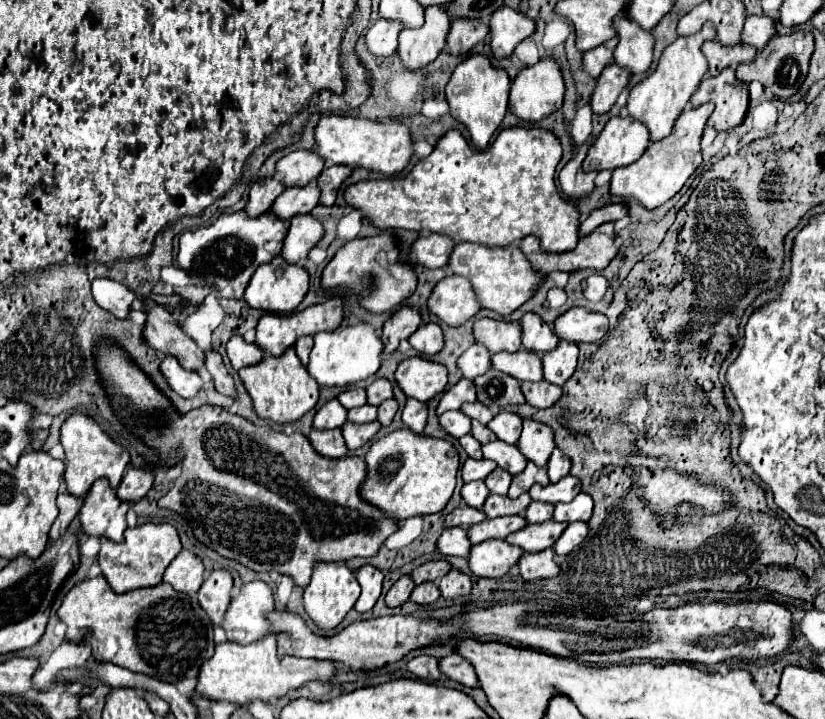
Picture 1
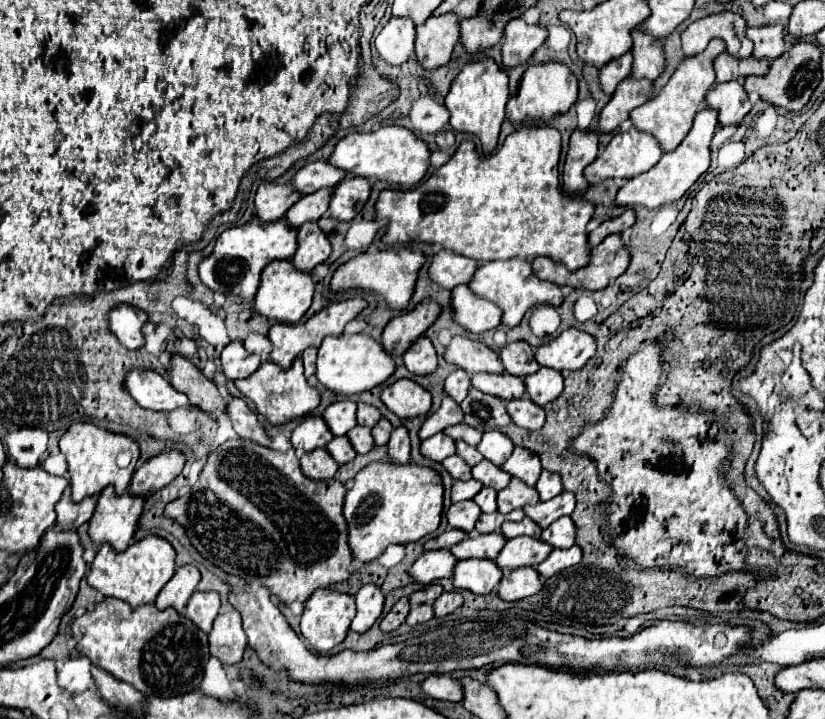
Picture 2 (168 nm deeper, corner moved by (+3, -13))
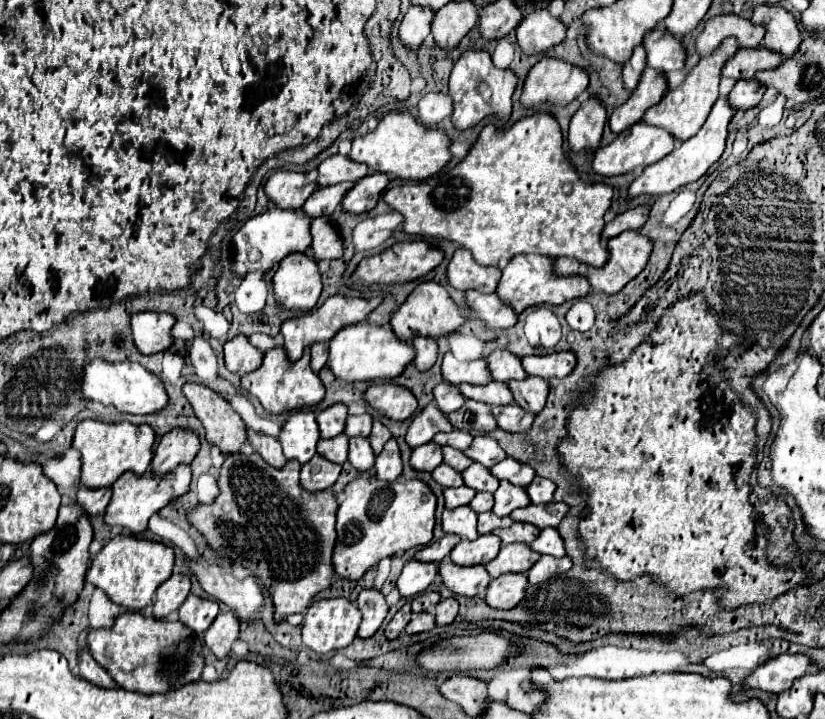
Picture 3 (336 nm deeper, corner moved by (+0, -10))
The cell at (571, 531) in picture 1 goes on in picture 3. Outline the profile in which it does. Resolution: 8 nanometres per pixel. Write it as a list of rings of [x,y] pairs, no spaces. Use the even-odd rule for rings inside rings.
[[[542,556],[530,570],[528,570],[528,582],[530,584],[540,584],[550,580],[556,574],[564,574],[572,568],[572,558],[554,558],[554,556]]]

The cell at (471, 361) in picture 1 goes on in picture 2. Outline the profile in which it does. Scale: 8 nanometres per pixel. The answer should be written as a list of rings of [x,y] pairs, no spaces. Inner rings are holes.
[[[461,369],[453,371],[453,373],[445,379],[445,385],[443,385],[445,393],[447,393],[455,403],[461,403],[461,401],[467,397],[469,387],[471,387],[471,383],[469,383],[469,373],[465,373],[465,371],[461,371]]]

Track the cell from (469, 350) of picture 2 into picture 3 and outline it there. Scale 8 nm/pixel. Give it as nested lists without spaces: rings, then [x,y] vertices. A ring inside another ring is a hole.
[[[452,352],[444,354],[442,376],[452,384],[470,382],[470,384],[488,384],[492,380],[486,358],[478,360],[458,360]]]

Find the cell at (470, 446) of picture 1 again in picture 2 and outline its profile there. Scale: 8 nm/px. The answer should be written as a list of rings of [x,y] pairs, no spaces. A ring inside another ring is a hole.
[[[451,455],[451,457],[445,459],[441,465],[449,471],[449,475],[451,475],[453,479],[461,479],[461,481],[469,481],[469,479],[471,479],[471,469],[469,469],[469,465],[467,465],[461,457],[457,457],[457,455]]]

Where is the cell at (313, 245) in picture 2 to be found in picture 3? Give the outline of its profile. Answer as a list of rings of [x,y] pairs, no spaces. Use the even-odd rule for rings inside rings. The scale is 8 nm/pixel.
[[[322,216],[312,220],[312,246],[310,254],[316,262],[342,258],[342,238],[332,226],[332,222]]]

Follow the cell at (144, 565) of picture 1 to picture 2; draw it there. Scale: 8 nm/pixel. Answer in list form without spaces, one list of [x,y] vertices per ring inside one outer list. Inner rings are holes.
[[[149,535],[129,545],[121,553],[113,551],[111,545],[101,545],[101,549],[95,555],[95,561],[91,563],[87,581],[105,597],[115,597],[127,601],[133,607],[139,607],[145,603],[153,603],[157,593],[173,577],[173,573],[175,573],[175,549],[165,539]]]

